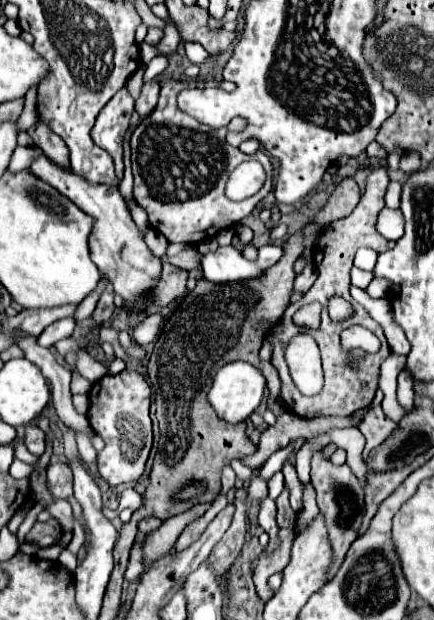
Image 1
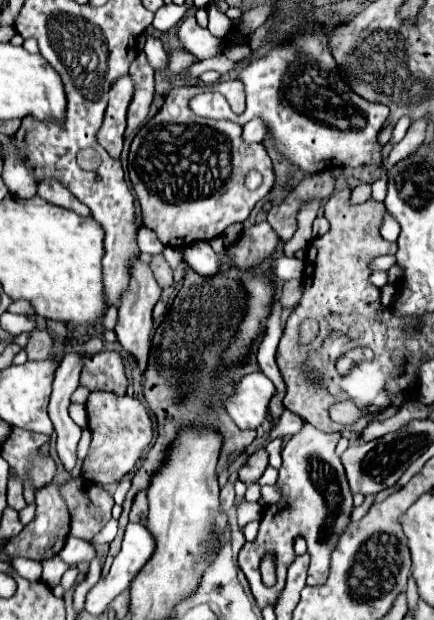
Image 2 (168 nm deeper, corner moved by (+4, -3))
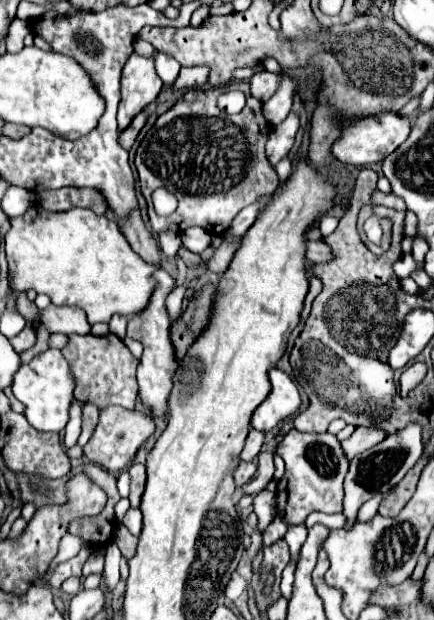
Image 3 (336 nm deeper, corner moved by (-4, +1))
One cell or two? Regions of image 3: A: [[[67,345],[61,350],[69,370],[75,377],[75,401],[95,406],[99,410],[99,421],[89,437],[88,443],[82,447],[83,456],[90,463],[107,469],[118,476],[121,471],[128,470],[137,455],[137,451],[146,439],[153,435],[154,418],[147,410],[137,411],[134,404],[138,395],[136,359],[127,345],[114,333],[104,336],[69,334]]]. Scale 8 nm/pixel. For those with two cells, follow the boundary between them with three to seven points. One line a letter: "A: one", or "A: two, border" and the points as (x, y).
A: two, border (99, 410), (112, 404), (134, 410)

